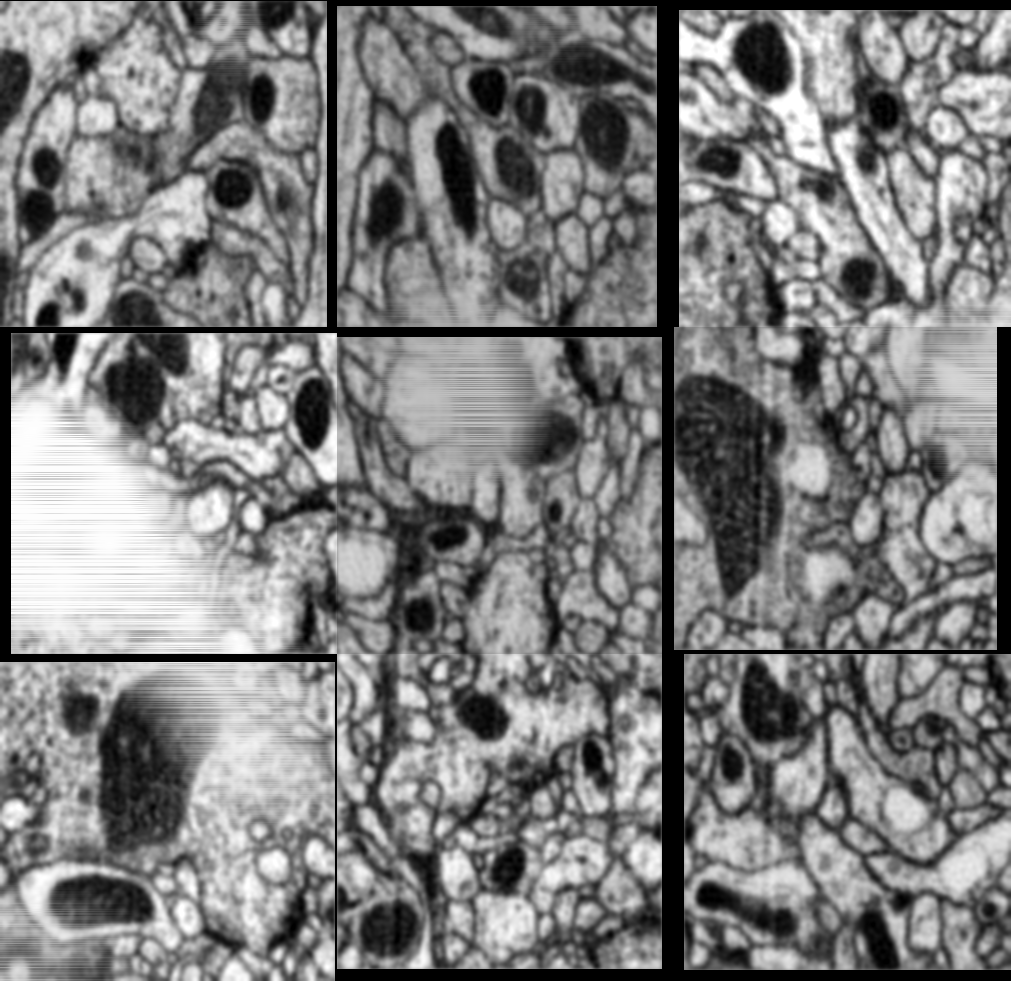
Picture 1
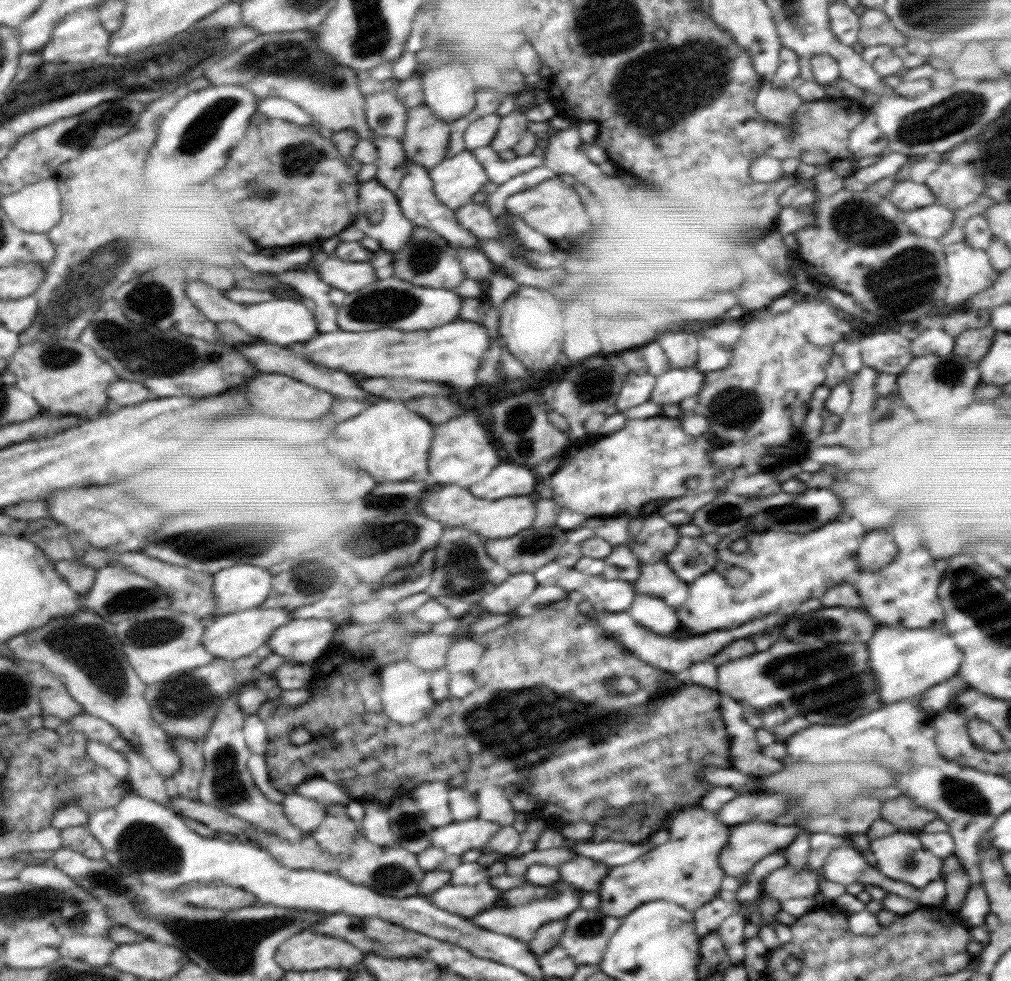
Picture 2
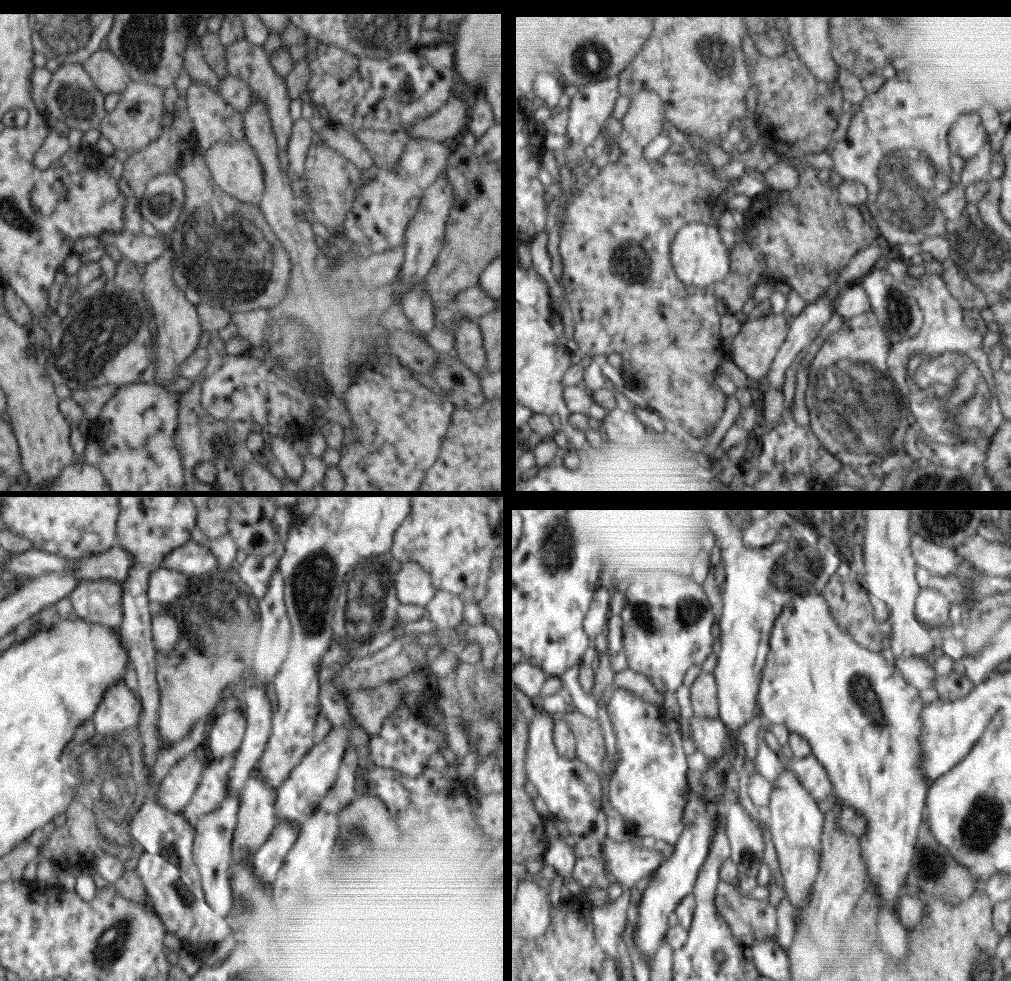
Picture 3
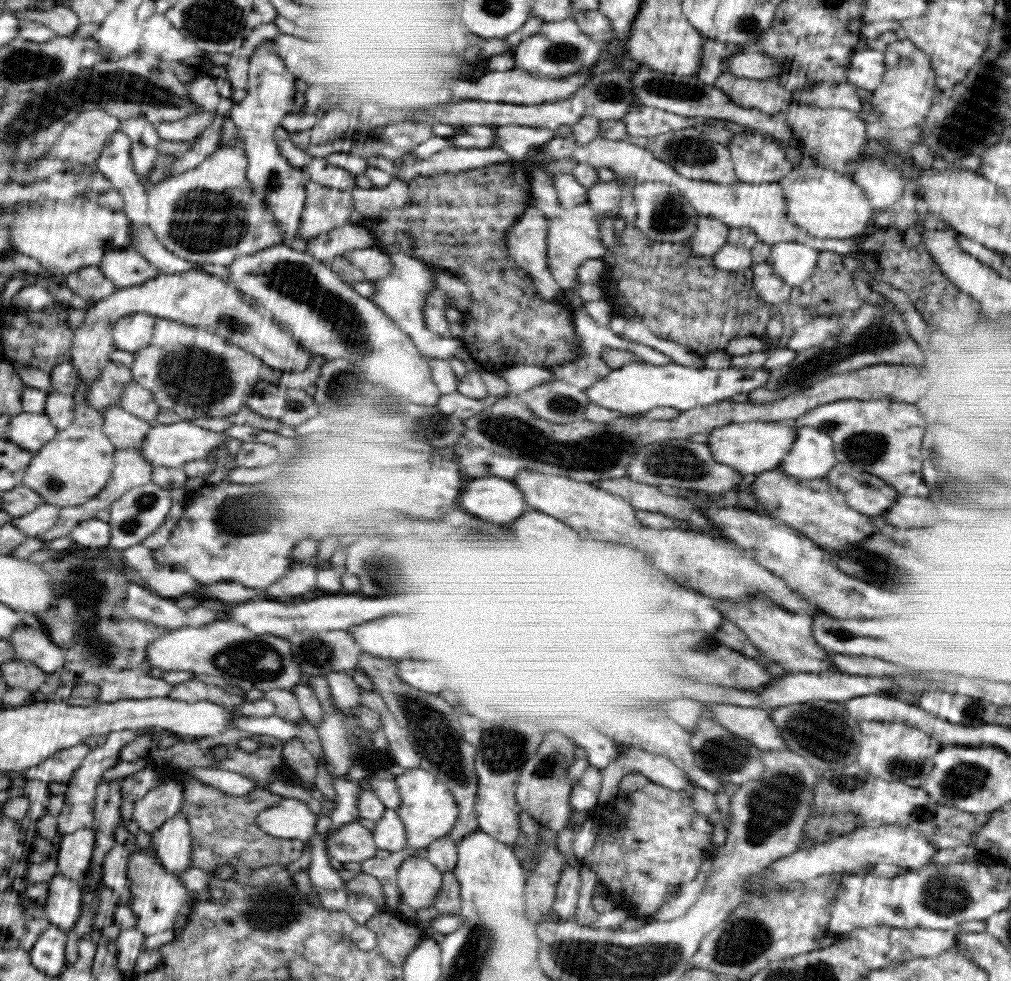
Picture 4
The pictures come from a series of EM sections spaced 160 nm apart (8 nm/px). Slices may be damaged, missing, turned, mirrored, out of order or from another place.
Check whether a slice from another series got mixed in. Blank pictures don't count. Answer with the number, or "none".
3

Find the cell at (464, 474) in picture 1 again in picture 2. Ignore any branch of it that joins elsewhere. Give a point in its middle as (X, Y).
(461, 453)

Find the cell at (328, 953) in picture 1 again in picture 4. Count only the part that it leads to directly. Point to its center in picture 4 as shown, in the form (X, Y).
(21, 673)

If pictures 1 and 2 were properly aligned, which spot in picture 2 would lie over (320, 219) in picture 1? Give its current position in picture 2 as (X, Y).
(198, 392)

